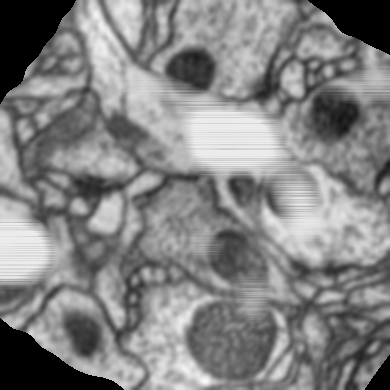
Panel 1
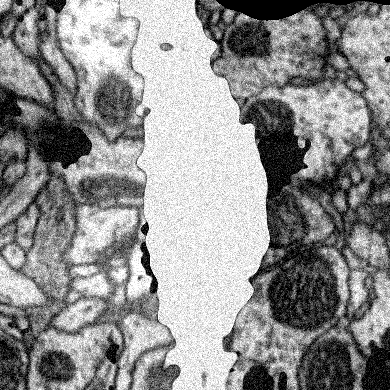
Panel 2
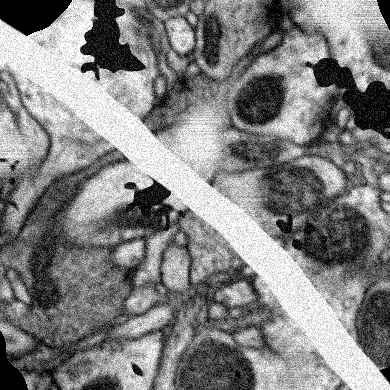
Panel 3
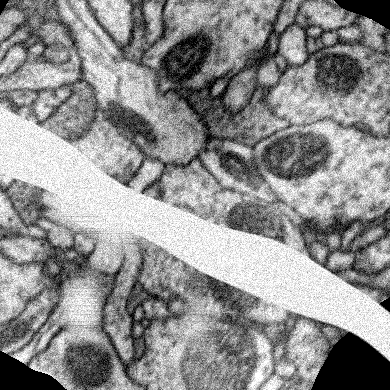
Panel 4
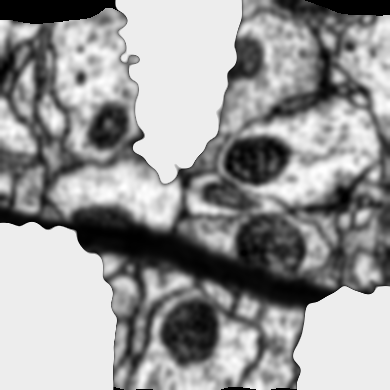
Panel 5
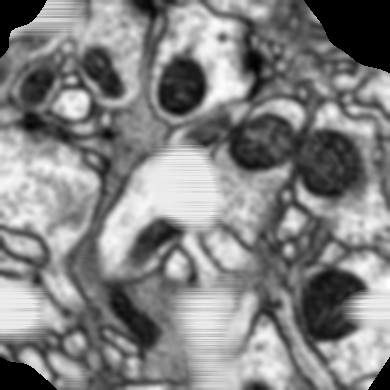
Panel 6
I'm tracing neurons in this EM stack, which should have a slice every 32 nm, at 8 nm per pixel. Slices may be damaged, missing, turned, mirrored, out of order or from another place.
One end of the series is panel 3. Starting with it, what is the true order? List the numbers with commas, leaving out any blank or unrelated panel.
3, 6, 5, 2, 4, 1

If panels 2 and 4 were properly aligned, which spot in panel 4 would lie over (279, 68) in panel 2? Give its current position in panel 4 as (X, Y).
(352, 108)

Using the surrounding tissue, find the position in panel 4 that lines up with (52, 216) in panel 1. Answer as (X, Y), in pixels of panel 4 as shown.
(61, 253)

